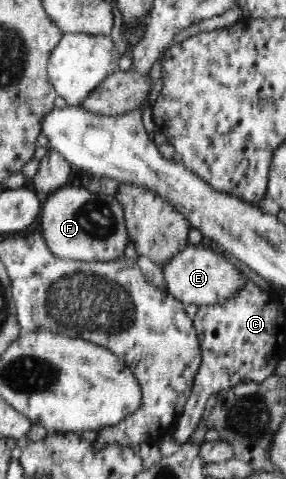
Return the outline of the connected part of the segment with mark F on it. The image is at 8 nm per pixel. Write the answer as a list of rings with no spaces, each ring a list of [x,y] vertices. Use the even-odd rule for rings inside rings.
[[[62,187],[53,191],[41,208],[41,232],[53,255],[74,261],[112,261],[123,257],[129,235],[125,213],[117,197],[93,194],[83,187]]]

